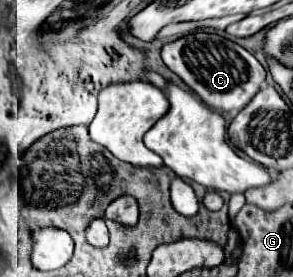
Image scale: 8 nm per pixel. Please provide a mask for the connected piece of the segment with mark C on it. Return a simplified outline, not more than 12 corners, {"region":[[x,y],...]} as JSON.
{"region":[[211,33],[167,43],[165,65],[209,107],[241,111],[265,67]]}

